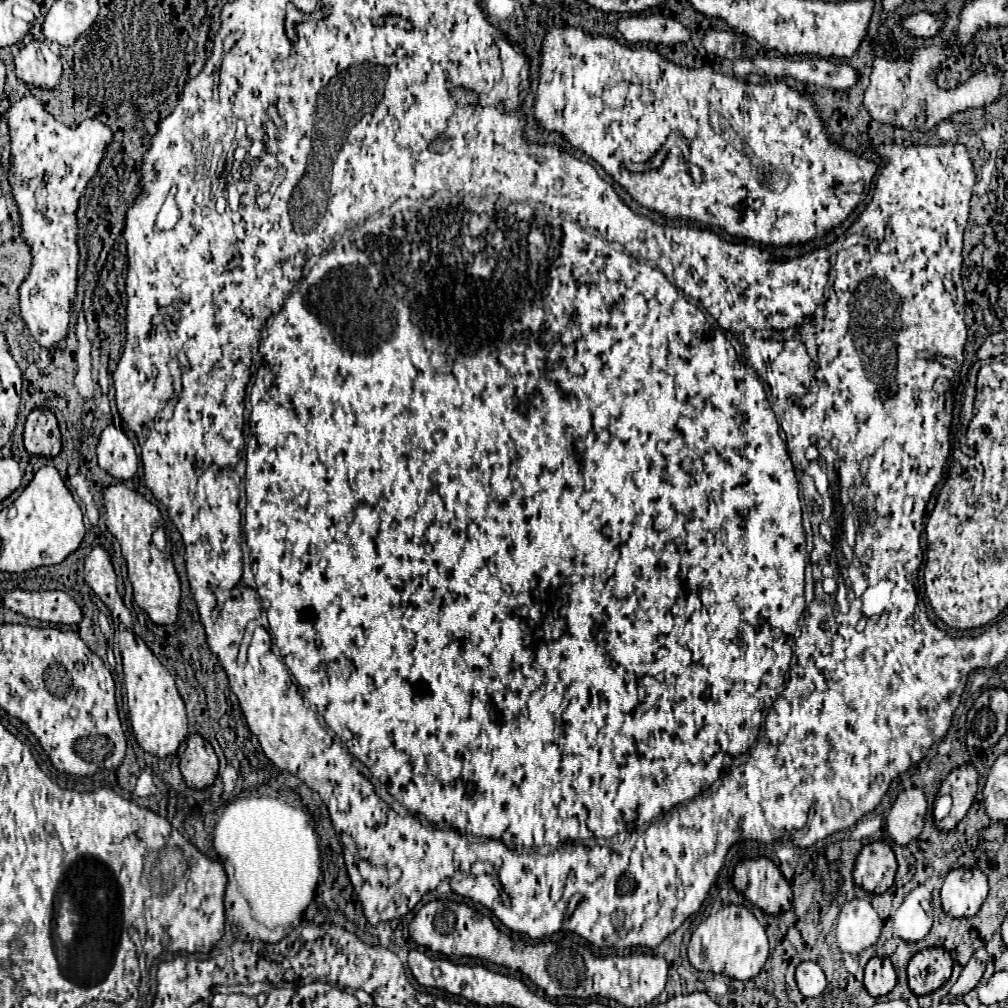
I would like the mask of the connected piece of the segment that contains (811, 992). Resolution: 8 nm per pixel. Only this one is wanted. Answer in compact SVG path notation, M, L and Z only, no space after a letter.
M802 962L796 966L796 982L806 998L820 996L826 988L826 976L816 962Z

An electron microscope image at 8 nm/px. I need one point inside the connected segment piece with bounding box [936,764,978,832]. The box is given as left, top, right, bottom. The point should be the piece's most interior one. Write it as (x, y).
(961, 783)

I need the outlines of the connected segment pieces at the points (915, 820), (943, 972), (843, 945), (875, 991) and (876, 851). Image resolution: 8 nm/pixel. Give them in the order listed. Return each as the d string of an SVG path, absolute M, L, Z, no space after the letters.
M910 788L898 794L892 810L886 818L886 828L892 840L906 846L910 840L918 838L924 828L926 816L926 796L920 788Z
M926 948L912 956L908 964L910 990L916 996L938 990L952 974L952 956L946 948Z
M854 898L846 902L836 924L838 948L848 954L858 954L878 942L882 926L882 920L868 900Z
M870 958L866 964L866 974L864 974L864 986L866 990L878 998L878 996L886 996L896 984L896 972L894 966L888 958Z
M878 840L860 850L854 866L856 886L872 894L884 894L894 884L894 874L896 858L886 842Z

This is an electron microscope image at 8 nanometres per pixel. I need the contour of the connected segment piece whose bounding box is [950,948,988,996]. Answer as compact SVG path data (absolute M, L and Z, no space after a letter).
M980 948L974 952L974 956L970 958L970 962L964 966L960 978L956 980L956 984L950 988L950 996L964 996L968 994L982 978L984 970L986 970L986 962L988 962L988 954L986 948Z

